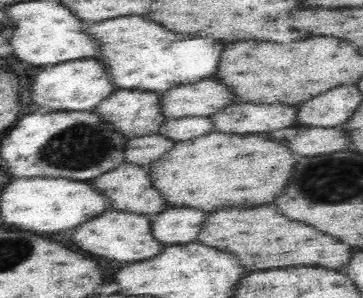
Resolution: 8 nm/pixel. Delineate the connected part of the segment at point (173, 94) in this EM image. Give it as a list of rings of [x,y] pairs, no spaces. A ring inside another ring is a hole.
[[[211,78],[177,85],[159,94],[159,112],[163,119],[205,117],[233,102],[225,86]]]

